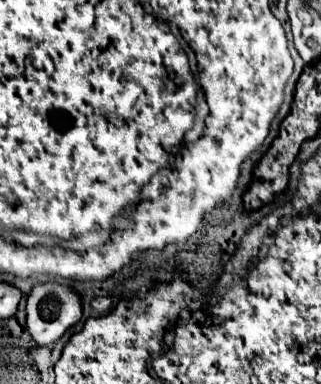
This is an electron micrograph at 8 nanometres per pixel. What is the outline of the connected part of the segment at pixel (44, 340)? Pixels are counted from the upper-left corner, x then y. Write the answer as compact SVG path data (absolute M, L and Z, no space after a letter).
M40 283L28 295L26 313L28 313L26 321L28 321L28 331L32 335L32 341L38 347L46 347L46 345L54 345L66 333L66 329L70 329L74 323L80 321L82 305L80 305L80 297L72 289L58 283Z

